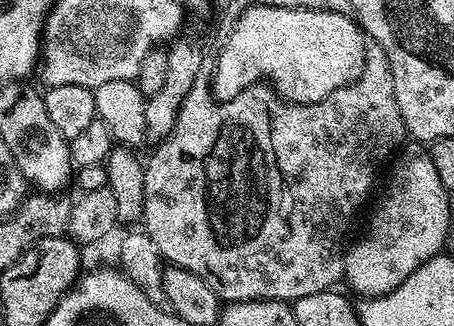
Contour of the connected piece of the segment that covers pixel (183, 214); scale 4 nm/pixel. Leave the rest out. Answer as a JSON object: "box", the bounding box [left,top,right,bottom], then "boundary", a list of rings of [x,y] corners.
{"box":[142,46,406,302],"boundary":[[[375,46],[365,47],[364,71],[360,73],[360,79],[353,80],[352,83],[342,86],[338,90],[334,90],[329,93],[328,96],[313,104],[293,104],[277,95],[277,93],[264,82],[254,83],[249,88],[242,89],[237,96],[219,102],[214,99],[211,91],[204,89],[203,92],[200,88],[200,86],[192,87],[192,89],[185,94],[172,132],[155,145],[156,153],[154,153],[149,160],[146,160],[146,167],[144,170],[144,214],[142,217],[142,228],[143,231],[148,233],[150,242],[154,242],[154,246],[160,252],[161,257],[163,257],[169,265],[181,268],[183,272],[189,272],[198,278],[202,278],[206,282],[206,286],[210,286],[210,290],[214,290],[214,294],[220,297],[221,301],[224,302],[235,302],[237,300],[283,300],[285,302],[295,302],[298,298],[306,298],[306,294],[318,294],[319,292],[335,289],[337,285],[339,285],[336,283],[341,283],[342,269],[344,266],[344,252],[342,251],[342,247],[340,248],[340,239],[343,238],[344,231],[351,226],[352,219],[355,218],[356,211],[359,210],[360,203],[364,200],[364,195],[371,190],[372,183],[376,180],[376,167],[378,167],[384,159],[387,161],[406,140],[402,114],[398,114],[398,104],[394,102],[394,82],[392,81],[392,75],[390,74],[390,62],[386,58],[384,51]]]}

